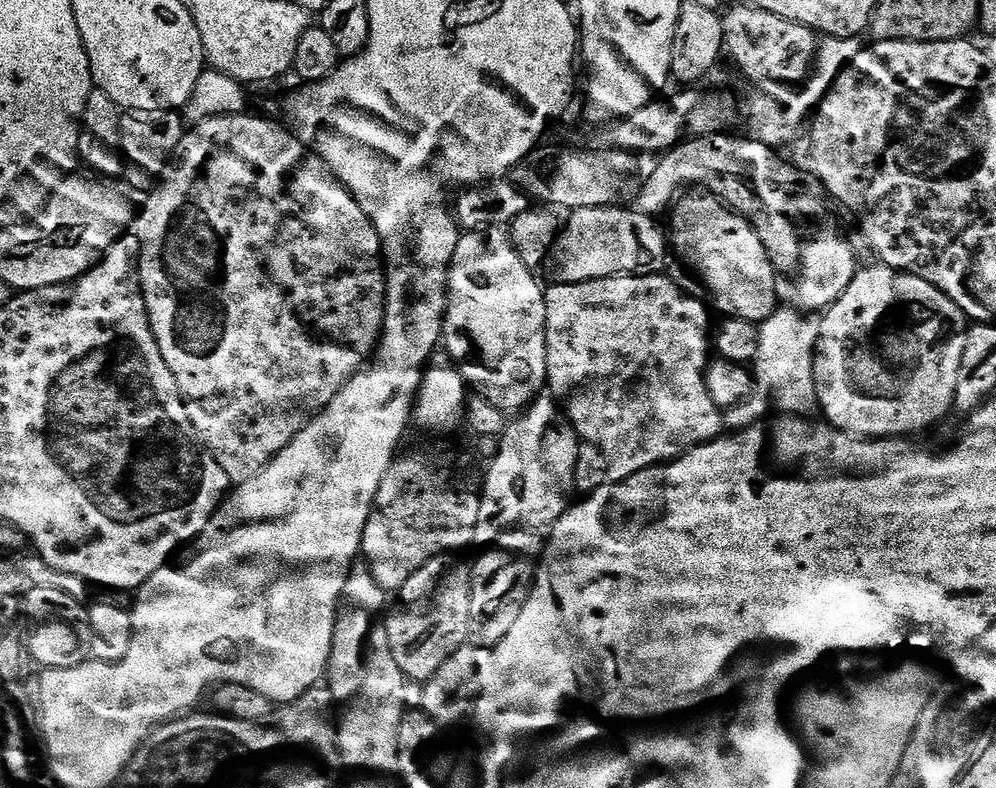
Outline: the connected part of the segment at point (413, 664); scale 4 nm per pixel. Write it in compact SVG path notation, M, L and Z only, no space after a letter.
M445 554L430 558L422 570L414 570L410 578L402 585L398 593L396 605L392 608L388 620L383 621L386 630L386 638L390 638L390 650L394 650L394 662L400 664L400 668L413 681L427 682L454 650L458 650L463 644L469 643L470 634L470 590L472 589L472 570L469 561L459 560L456 554Z

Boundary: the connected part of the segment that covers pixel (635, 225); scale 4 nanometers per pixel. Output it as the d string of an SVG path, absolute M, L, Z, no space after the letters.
M598 206L597 208L577 208L560 229L556 244L552 248L551 259L556 260L555 279L562 284L586 282L610 276L647 276L665 271L664 259L670 256L670 240L660 229L659 219L629 206Z

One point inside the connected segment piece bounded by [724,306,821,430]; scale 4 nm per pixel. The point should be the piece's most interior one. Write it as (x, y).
(784, 367)

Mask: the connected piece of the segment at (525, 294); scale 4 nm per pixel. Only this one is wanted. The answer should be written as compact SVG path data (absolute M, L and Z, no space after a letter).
M504 226L492 228L481 228L479 230L468 230L461 235L458 246L454 250L452 264L448 267L448 306L444 310L444 330L442 333L442 348L451 358L452 362L463 373L465 381L479 395L490 398L496 406L506 414L516 414L528 407L537 396L545 391L548 378L548 367L546 366L546 302L544 301L545 289L540 288L536 281L537 273L518 258L518 250L512 241L509 229Z

